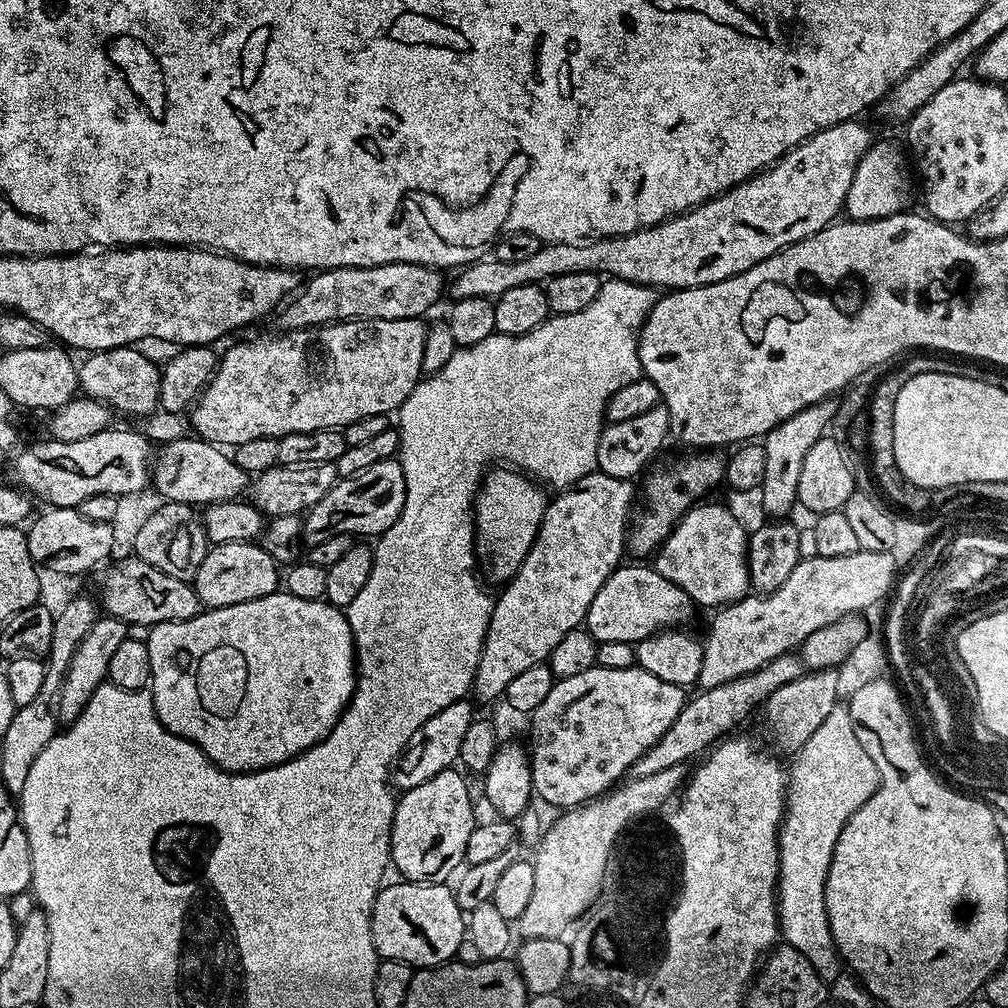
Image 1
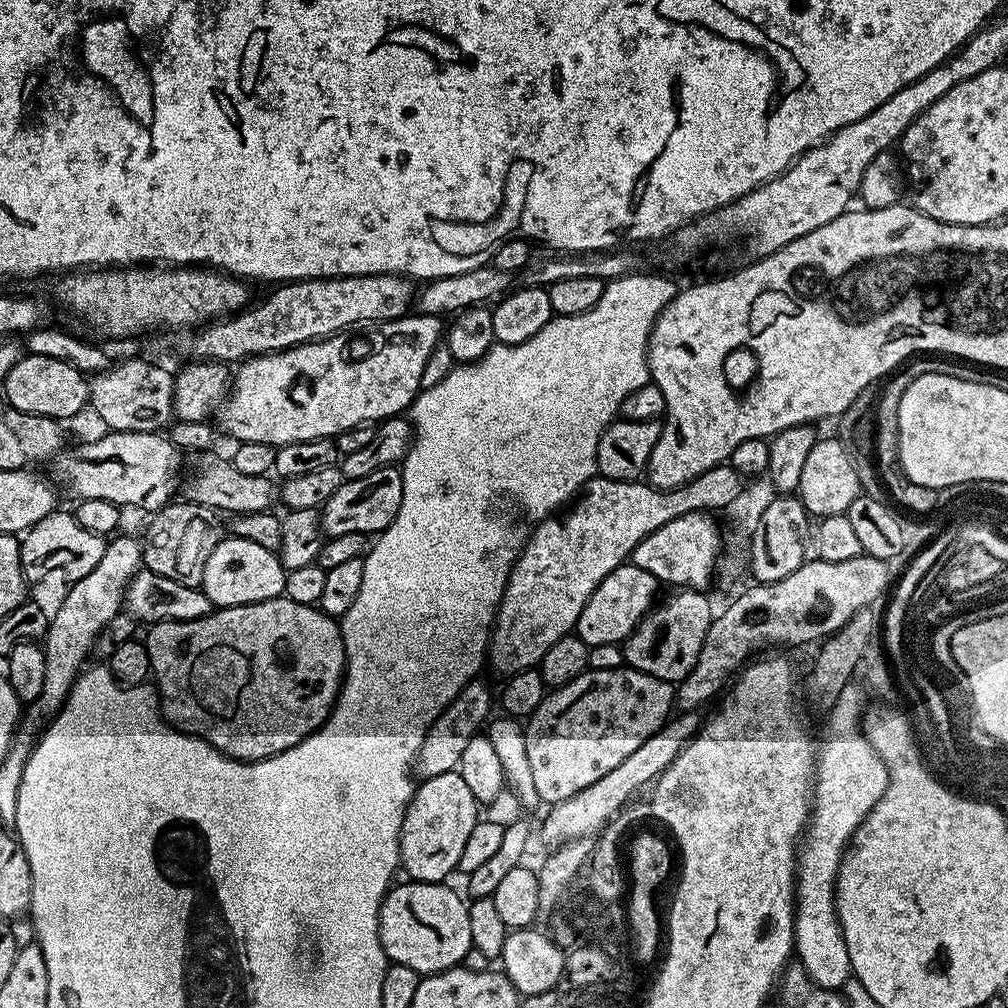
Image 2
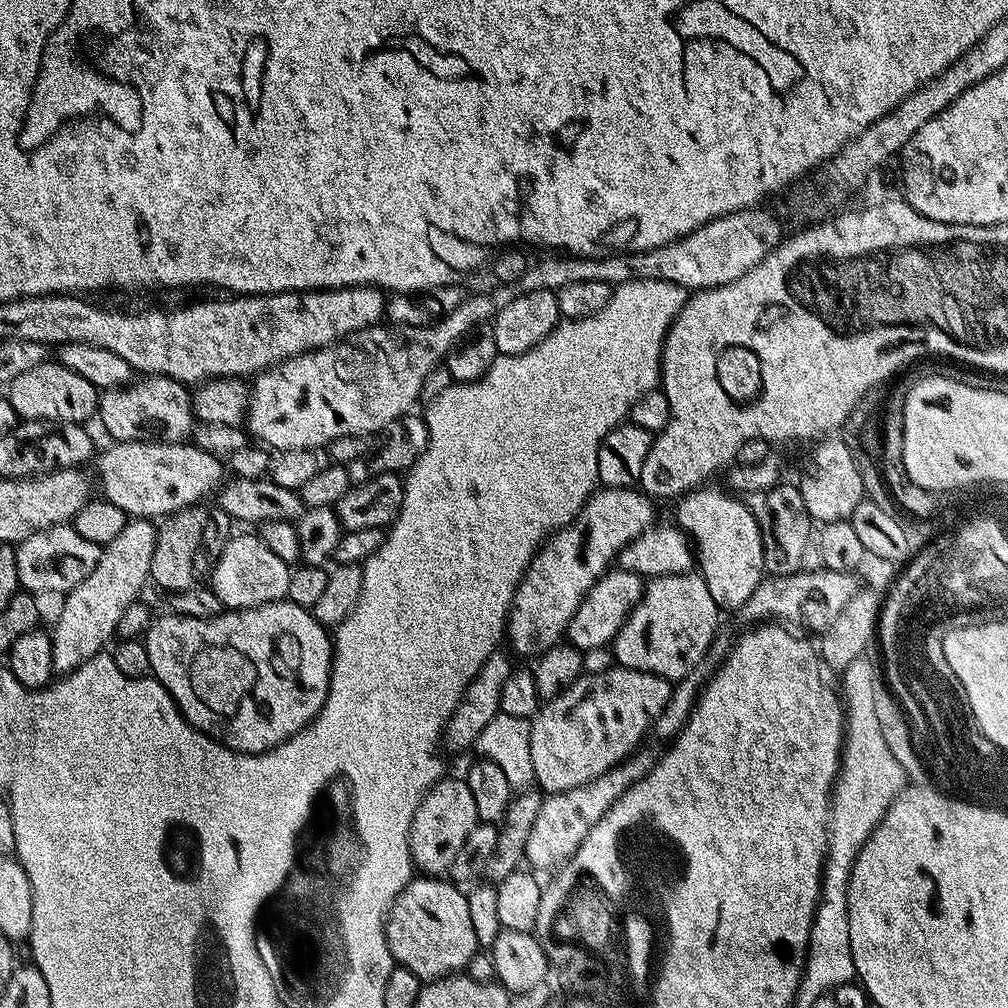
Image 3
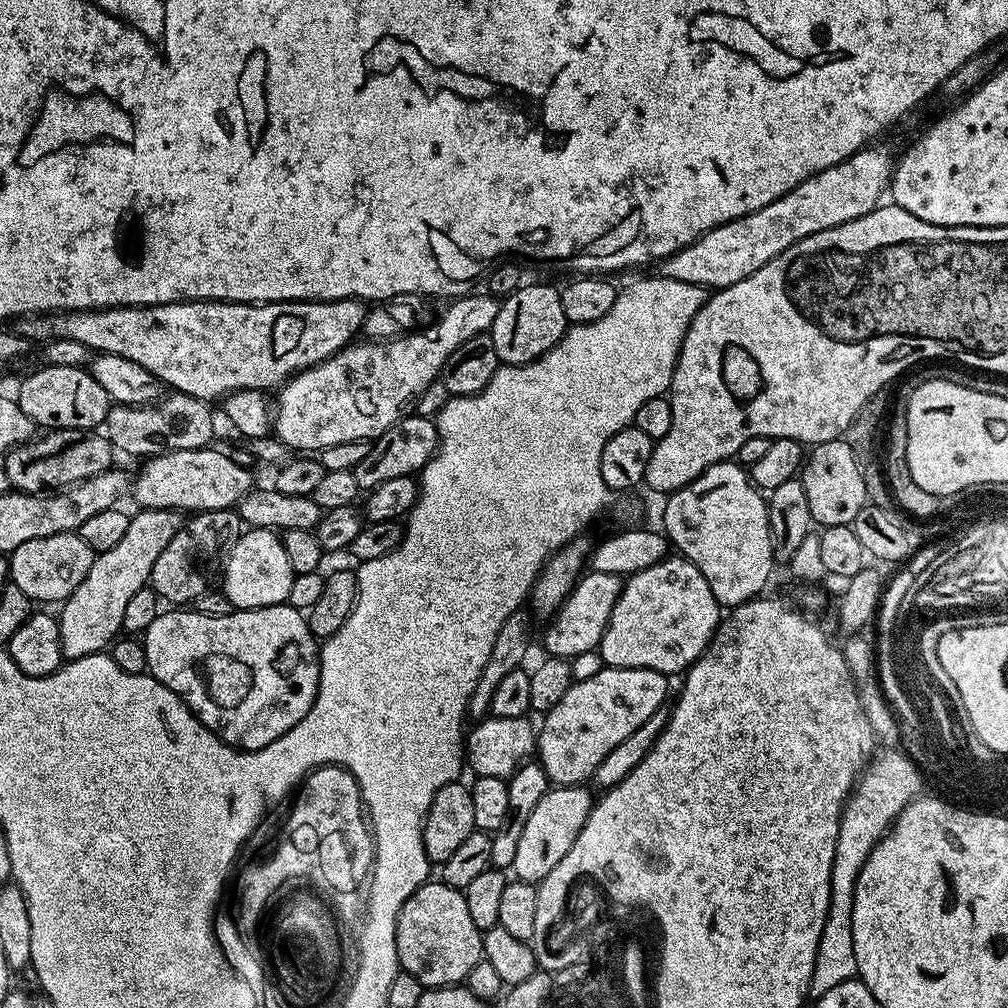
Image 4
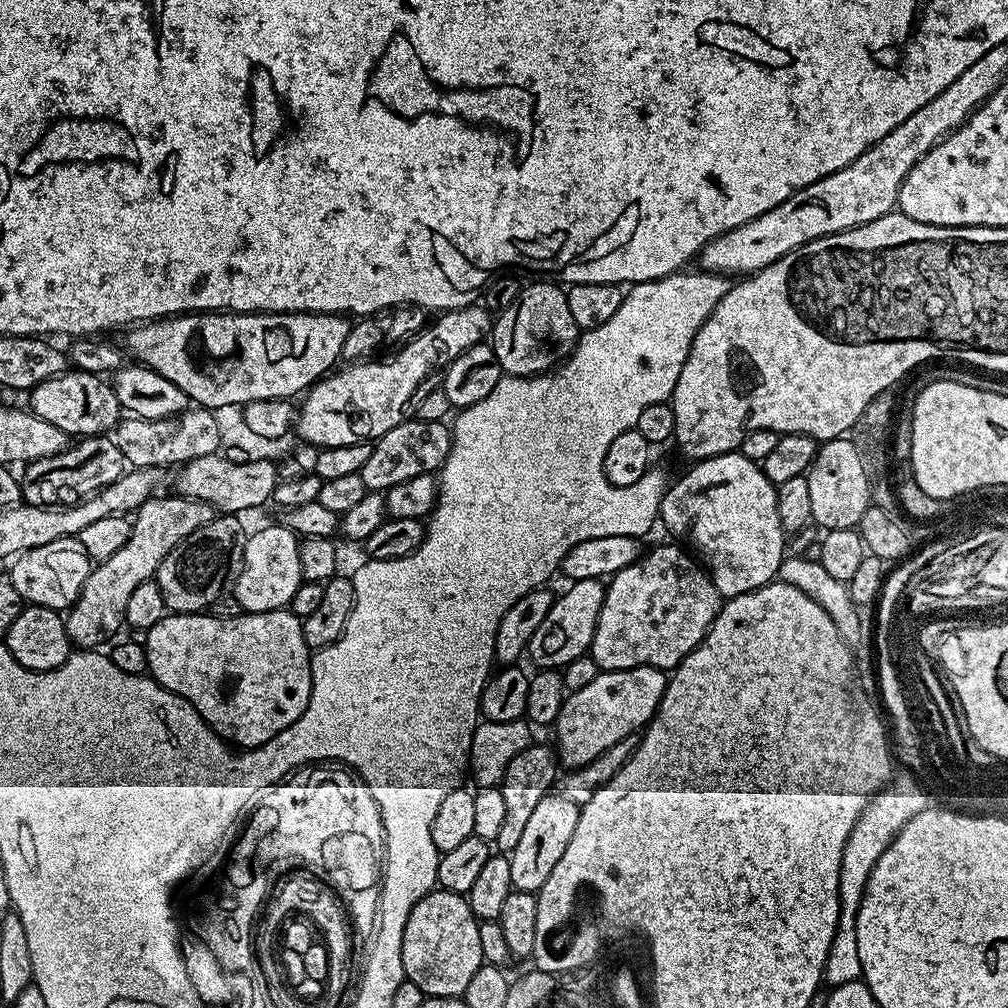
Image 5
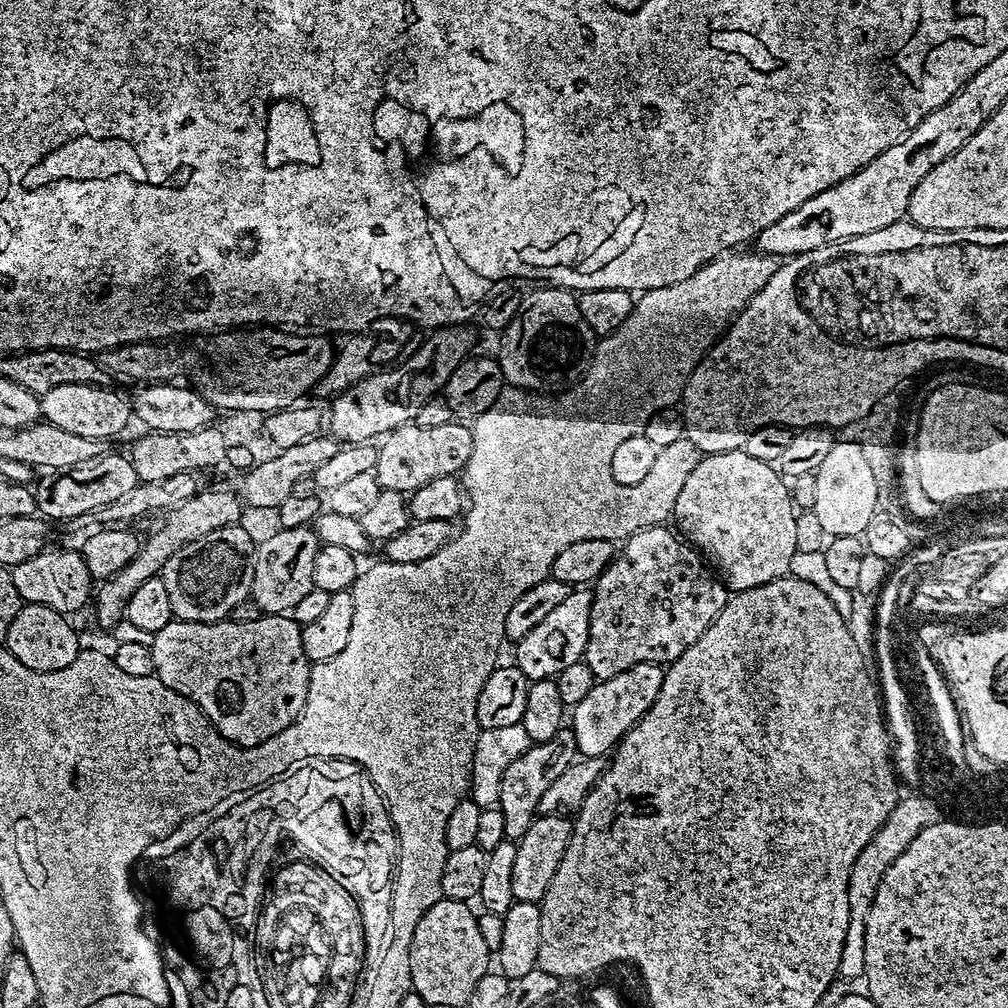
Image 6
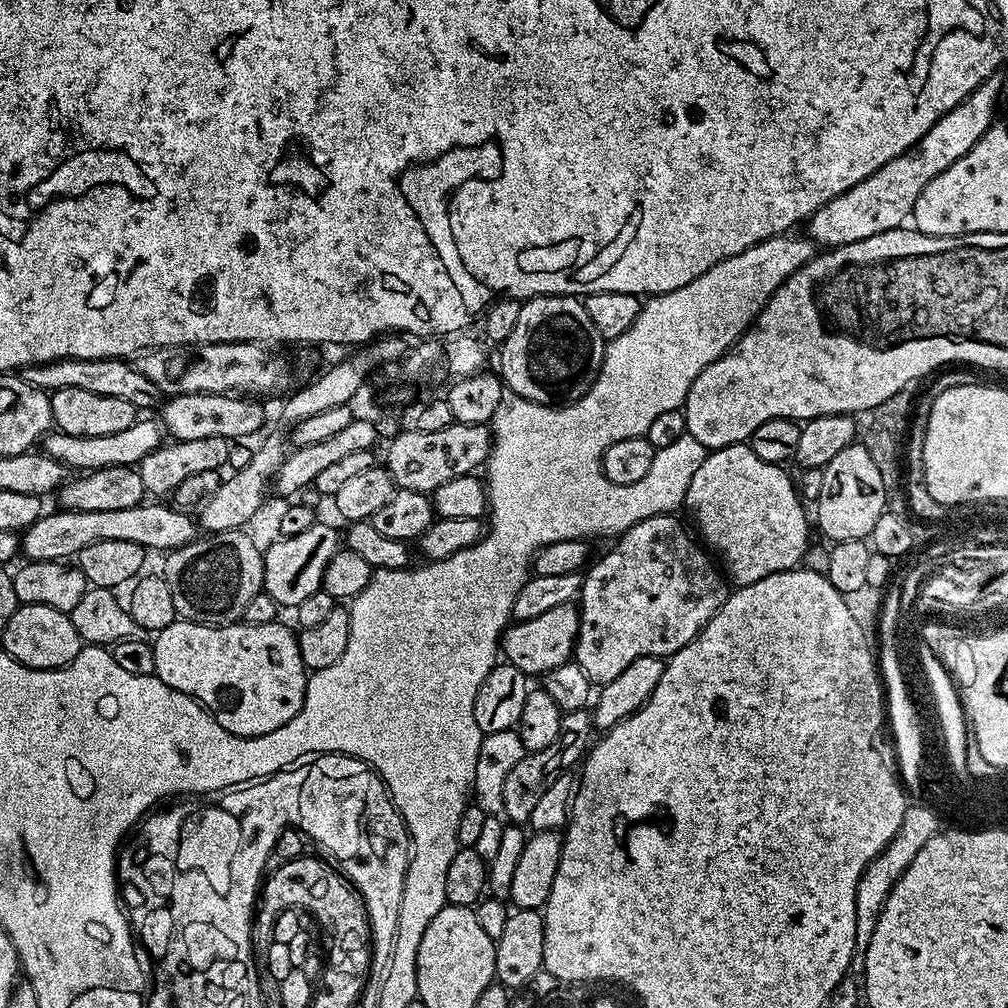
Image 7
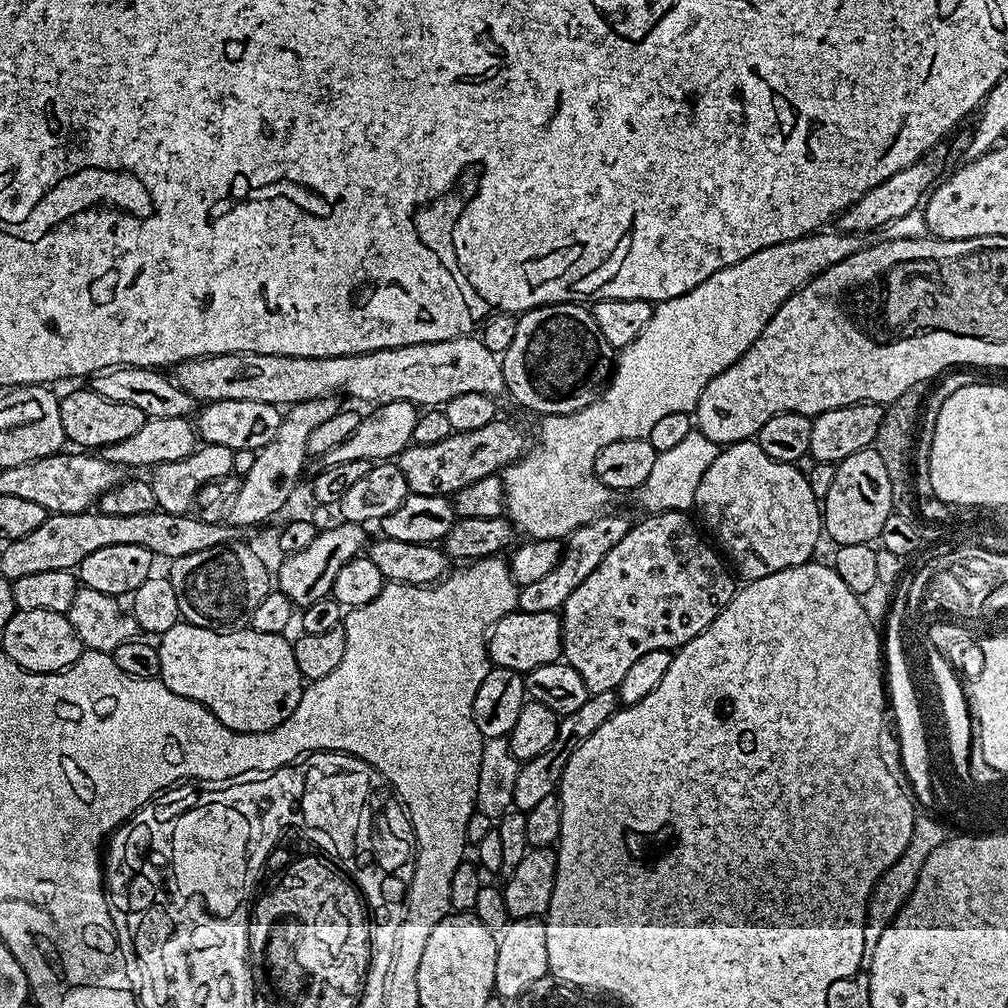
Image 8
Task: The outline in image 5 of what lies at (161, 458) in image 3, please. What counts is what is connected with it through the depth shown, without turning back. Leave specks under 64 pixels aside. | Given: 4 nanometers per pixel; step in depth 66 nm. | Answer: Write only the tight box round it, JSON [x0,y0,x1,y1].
[175,454,278,514]

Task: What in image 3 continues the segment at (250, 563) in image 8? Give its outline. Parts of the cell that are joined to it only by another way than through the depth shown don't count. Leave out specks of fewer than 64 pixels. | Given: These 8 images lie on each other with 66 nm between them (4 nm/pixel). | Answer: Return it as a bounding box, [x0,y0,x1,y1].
[150,502,234,594]

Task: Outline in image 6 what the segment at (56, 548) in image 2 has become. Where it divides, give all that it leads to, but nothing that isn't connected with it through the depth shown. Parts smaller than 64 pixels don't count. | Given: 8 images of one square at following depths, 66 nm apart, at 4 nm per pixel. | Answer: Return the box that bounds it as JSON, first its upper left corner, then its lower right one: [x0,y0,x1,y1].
[12,548,94,614]

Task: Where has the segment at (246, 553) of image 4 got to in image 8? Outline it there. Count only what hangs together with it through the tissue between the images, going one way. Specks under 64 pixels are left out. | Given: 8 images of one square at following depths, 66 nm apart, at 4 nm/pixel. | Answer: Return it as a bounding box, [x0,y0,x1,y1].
[274,522,366,606]

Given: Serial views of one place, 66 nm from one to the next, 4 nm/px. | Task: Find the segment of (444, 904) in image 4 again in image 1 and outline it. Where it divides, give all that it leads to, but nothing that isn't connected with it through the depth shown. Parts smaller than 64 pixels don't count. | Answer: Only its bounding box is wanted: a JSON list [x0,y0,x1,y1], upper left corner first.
[370,883,466,969]

